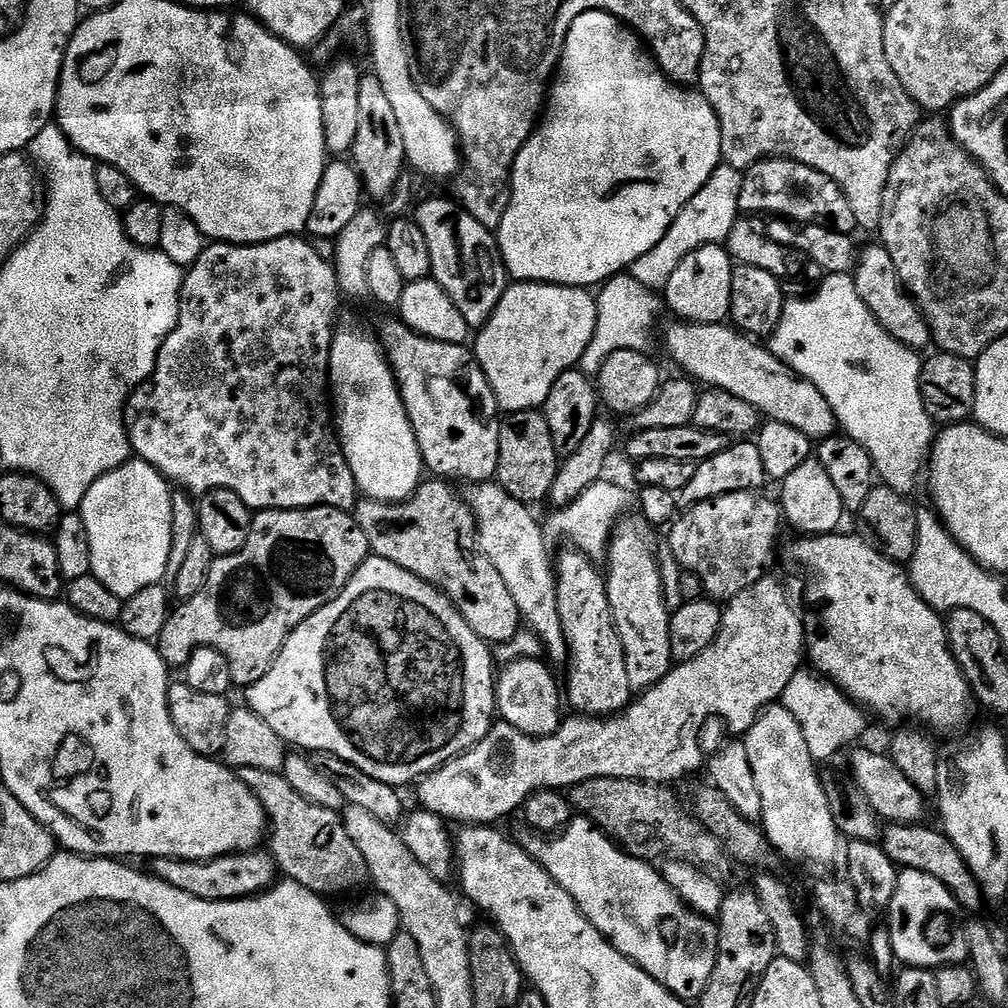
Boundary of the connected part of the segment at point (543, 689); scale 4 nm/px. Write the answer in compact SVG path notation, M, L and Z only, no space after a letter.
M540 658L513 660L505 663L503 668L504 673L499 673L496 682L499 719L514 726L514 730L522 730L522 734L531 736L549 736L559 730L562 723L562 688L556 685L556 676L551 672L553 669Z

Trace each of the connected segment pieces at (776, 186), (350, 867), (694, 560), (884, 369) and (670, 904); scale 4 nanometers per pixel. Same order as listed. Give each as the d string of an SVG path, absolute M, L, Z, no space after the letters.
M774 156L766 160L758 161L752 168L743 173L744 181L740 191L740 210L744 214L765 214L773 212L776 216L789 216L797 220L797 225L816 224L818 227L832 228L834 231L855 233L857 231L854 210L850 210L850 202L842 189L826 174L806 166L802 162L785 160L782 156Z
M241 768L238 775L240 780L258 798L258 802L262 802L264 813L268 815L266 848L272 853L277 869L287 879L298 882L302 886L306 886L306 890L325 898L340 896L343 892L352 892L355 888L369 883L366 858L362 858L358 846L354 846L350 834L346 834L344 817L340 812L326 810L322 806L314 806L314 802L306 802L306 798L302 798L302 794L298 794L298 790L294 790L294 786L290 786L290 782L286 782L286 778L281 773Z
M735 492L689 504L667 529L667 551L671 552L683 571L698 574L698 582L702 582L705 597L717 602L733 600L738 594L742 594L742 590L750 590L750 586L757 584L769 571L772 550L780 536L782 513L779 503L773 497L771 500L764 495L760 492Z
M834 273L825 275L819 288L806 300L789 299L782 310L782 318L770 337L772 353L786 366L790 366L802 378L814 382L822 390L822 398L830 402L839 431L858 442L872 456L872 466L883 487L912 494L916 483L921 483L922 469L932 450L937 429L926 414L926 406L920 393L921 357L913 349L902 346L870 314L866 302L856 289L851 275Z
M577 815L569 822L567 828L551 838L524 830L524 833L518 836L518 843L547 870L550 878L558 882L558 886L562 886L562 890L566 890L566 894L570 894L570 898L574 898L586 919L627 960L632 960L643 972L650 974L650 978L657 980L666 991L673 992L679 1000L699 1001L718 962L720 929L715 919L698 915L682 902L682 898L678 898L678 894L668 885L659 867L653 866L647 860L628 855L603 828L596 827L593 820L582 815Z

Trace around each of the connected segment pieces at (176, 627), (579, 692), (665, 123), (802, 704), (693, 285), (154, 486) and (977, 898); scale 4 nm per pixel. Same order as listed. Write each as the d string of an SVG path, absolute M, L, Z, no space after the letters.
M269 508L257 511L252 518L252 529L246 538L246 546L242 546L242 550L238 550L229 556L216 556L210 566L206 586L202 586L202 590L198 590L198 594L194 594L194 598L183 601L168 617L158 641L160 657L170 666L183 666L190 658L190 654L194 654L194 650L213 648L218 650L218 654L222 654L222 658L226 658L226 662L230 662L233 685L247 686L258 682L266 674L266 670L270 670L270 666L276 660L276 655L280 653L292 631L302 622L306 622L306 618L310 618L310 614L314 614L322 606L329 604L347 586L350 578L364 565L369 555L368 539L366 534L362 534L362 526L358 526L356 517L352 512L344 512L341 508L295 508L294 510Z
M568 546L568 549L559 557L558 555L554 560L554 567L556 569L556 589L558 590L558 618L562 618L562 630L564 631L564 637L568 643L568 663L566 665L566 671L568 671L568 688L566 684L566 700L573 704L575 711L581 716L612 716L618 712L621 712L623 708L627 708L634 699L634 693L630 686L630 678L626 678L626 658L622 654L622 642L618 638L618 630L614 626L614 618L612 617L612 611L610 610L610 602L608 601L608 586L605 577L600 572L597 565L585 552L581 552L579 547Z
M587 12L574 18L574 26L570 26L570 34L564 43L563 57L550 84L542 119L537 123L532 137L522 146L512 167L512 201L506 210L506 218L502 218L498 229L500 255L504 257L509 277L516 282L565 284L567 288L591 289L592 284L603 285L613 276L631 269L635 260L646 254L646 250L654 250L654 246L662 242L662 234L670 230L682 206L686 206L686 202L690 202L690 198L694 198L694 194L706 186L710 174L714 174L721 162L720 123L710 102L699 91L674 86L656 63L656 57L646 47L643 39L610 13Z
M801 670L794 674L794 678L790 678L782 703L790 718L802 726L806 750L810 750L812 759L817 762L834 759L843 748L851 749L857 743L855 740L867 730L870 721L869 713L850 699L837 684L825 680L812 670Z
M707 244L694 254L686 254L678 270L670 274L670 282L663 290L662 300L668 303L673 317L694 324L723 324L732 315L732 270L734 261L727 247Z
M133 458L127 464L123 464L118 470L114 470L110 474L106 474L102 478L98 478L94 482L94 486L90 486L90 490L86 494L86 498L80 503L79 513L81 518L86 522L86 534L90 534L90 562L92 563L91 575L98 578L98 582L102 582L102 586L106 586L106 590L110 590L110 594L117 596L119 600L129 600L134 594L138 594L138 590L146 590L146 586L154 586L164 580L166 574L166 562L170 562L170 522L172 521L172 493L167 480L160 475L160 471L151 468L148 463L139 458Z
M927 823L919 824L888 824L882 832L882 846L888 857L896 863L897 869L909 868L910 870L922 870L922 874L930 874L946 886L954 894L954 898L960 903L965 913L976 912L986 904L982 890L970 874L962 854L954 847L954 842L939 827L927 828Z

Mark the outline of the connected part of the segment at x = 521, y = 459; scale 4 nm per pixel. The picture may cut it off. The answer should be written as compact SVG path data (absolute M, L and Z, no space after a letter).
M543 411L510 412L500 421L498 438L498 466L495 483L502 485L506 494L518 502L537 506L549 499L554 478L560 472L562 458L554 450L554 438L550 438L550 425Z

